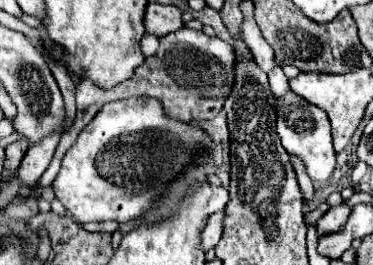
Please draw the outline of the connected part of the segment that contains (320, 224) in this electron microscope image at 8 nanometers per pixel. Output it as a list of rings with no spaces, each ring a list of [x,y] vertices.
[[[339,204],[335,208],[329,208],[329,212],[325,212],[319,220],[317,220],[317,232],[321,234],[329,234],[329,232],[339,232],[347,218],[351,214],[351,208],[347,204]]]

